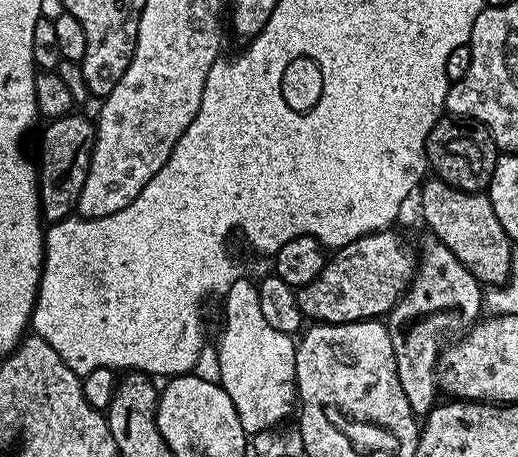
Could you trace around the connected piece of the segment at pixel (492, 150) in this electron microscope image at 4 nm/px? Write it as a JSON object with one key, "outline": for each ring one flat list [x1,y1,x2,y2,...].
{"outline":[[443,116,435,124,435,128,431,128,431,136,425,147,432,173,445,183,461,191,482,193,488,189,499,151,491,132,482,122]]}

